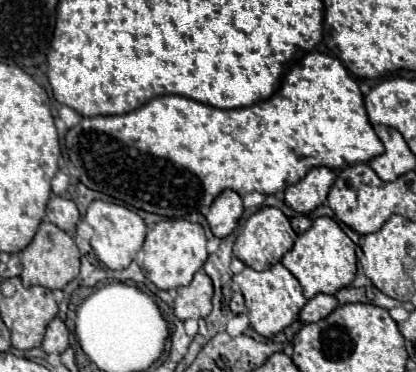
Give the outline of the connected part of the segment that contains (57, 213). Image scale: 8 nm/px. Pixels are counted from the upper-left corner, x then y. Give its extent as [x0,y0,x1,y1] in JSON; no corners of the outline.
[47,197,79,235]

